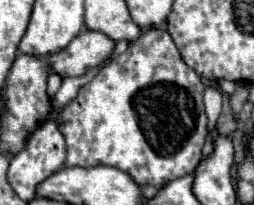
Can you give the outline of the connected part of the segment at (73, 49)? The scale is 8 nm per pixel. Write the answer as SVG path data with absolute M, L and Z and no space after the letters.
M92 29L80 31L64 49L48 55L48 65L60 77L80 77L110 59L116 41Z

